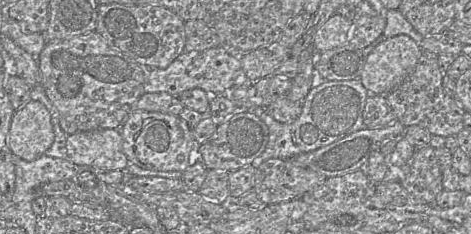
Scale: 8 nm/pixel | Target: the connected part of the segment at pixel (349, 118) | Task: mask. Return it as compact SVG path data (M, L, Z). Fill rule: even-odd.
M359 79L349 80L349 81L323 81L322 83L312 87L312 89L310 90L310 92L308 93L308 95L302 102L301 114L293 123L281 123L281 122L276 121L271 115L271 106L269 106L268 108L265 108L264 110L254 110L256 112L259 111L260 119L268 127L268 143L266 145L265 150L263 151L263 153L260 156L262 158L264 158L265 161L270 158L289 159L292 156L295 156L297 154L312 152L312 151L315 151L321 147L330 145L336 141L339 141L339 140L345 138L346 136L348 136L354 132L357 132L357 131L363 129L365 127L364 123L363 123L363 110L364 110L365 102L366 102L368 96L369 96L369 93L367 91L367 89L364 87L364 85L362 84L362 82Z

